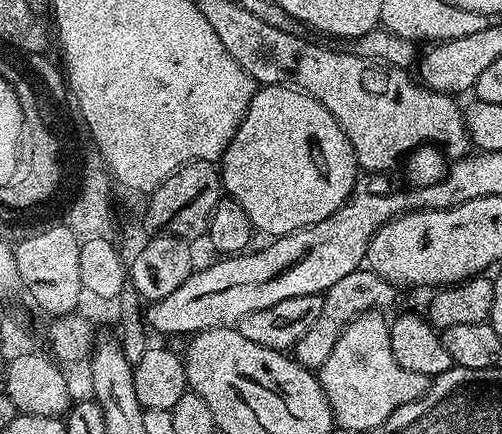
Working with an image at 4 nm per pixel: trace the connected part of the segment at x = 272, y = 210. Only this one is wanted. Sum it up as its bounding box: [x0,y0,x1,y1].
[220,85,360,237]

